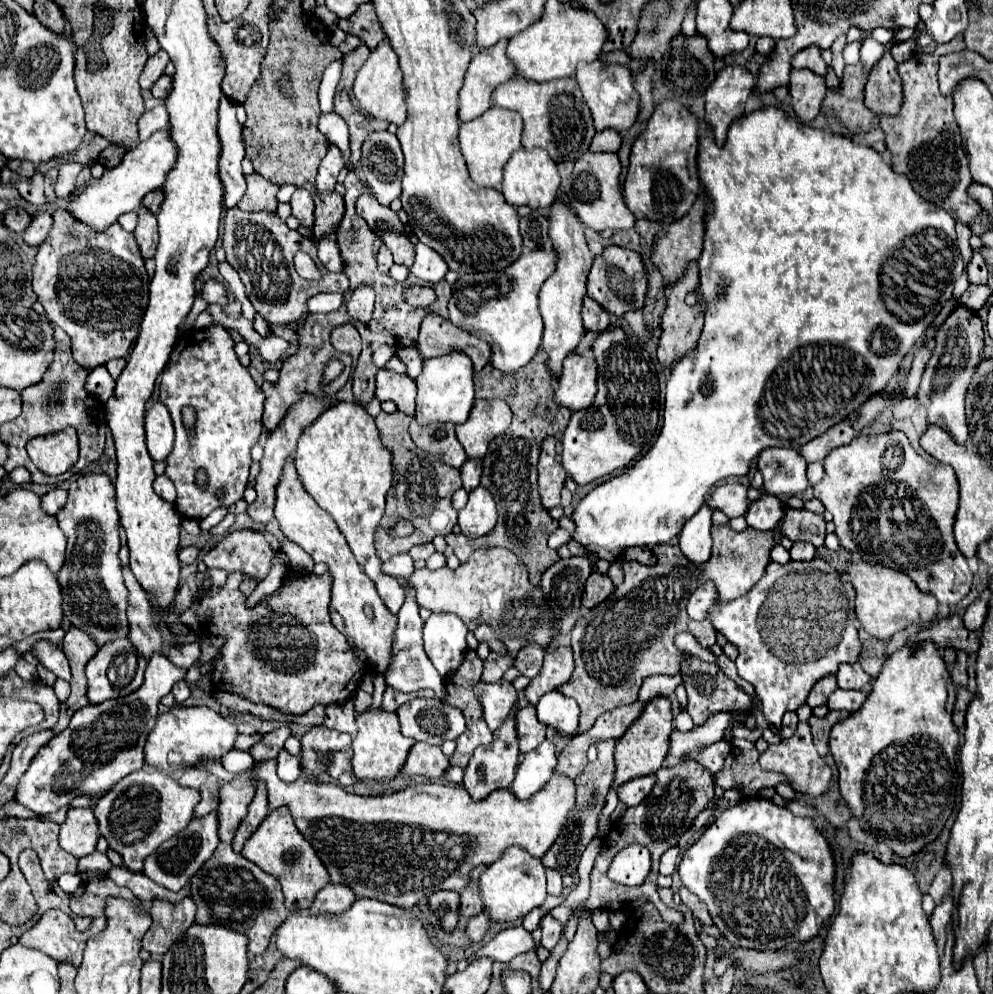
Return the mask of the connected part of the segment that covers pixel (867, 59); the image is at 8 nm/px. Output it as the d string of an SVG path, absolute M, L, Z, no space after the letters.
M866 38L862 42L862 48L860 48L860 60L866 64L866 68L870 70L882 56L884 52L888 50L886 44L878 44L874 38Z

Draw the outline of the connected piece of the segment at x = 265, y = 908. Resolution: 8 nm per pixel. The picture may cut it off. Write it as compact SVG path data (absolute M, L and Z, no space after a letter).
M220 844L210 860L190 878L190 894L198 906L196 924L218 924L248 936L248 950L262 954L270 942L276 924L288 918L280 884L242 854L232 852L230 844Z

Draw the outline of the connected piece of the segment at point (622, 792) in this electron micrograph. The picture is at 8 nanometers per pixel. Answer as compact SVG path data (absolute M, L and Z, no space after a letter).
M652 774L632 778L618 788L618 798L622 802L626 802L626 806L638 806L650 794L652 786L654 786L654 776Z

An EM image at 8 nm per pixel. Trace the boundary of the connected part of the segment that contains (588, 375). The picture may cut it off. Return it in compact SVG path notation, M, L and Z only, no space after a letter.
M570 354L564 360L562 374L558 376L558 390L554 398L570 410L586 410L596 396L596 362L594 358Z

